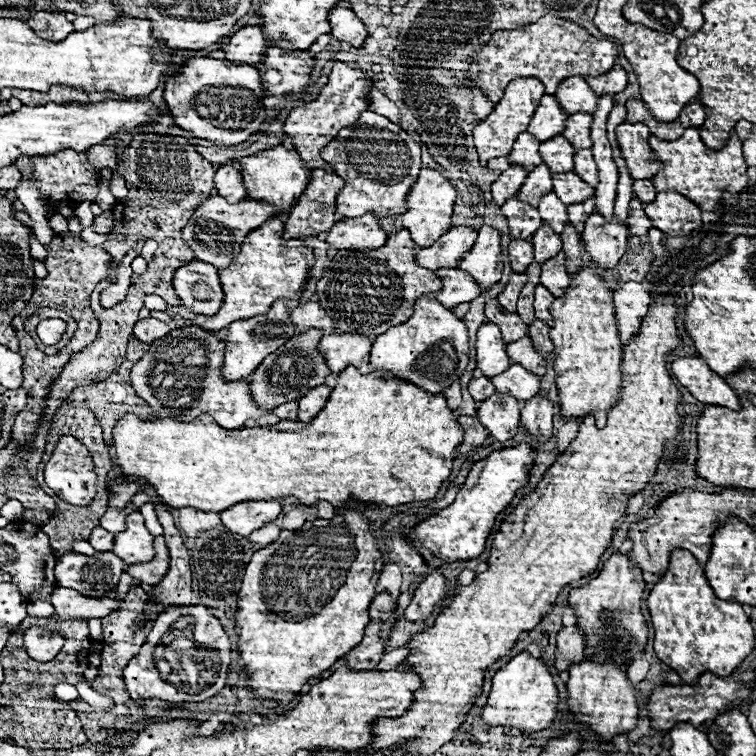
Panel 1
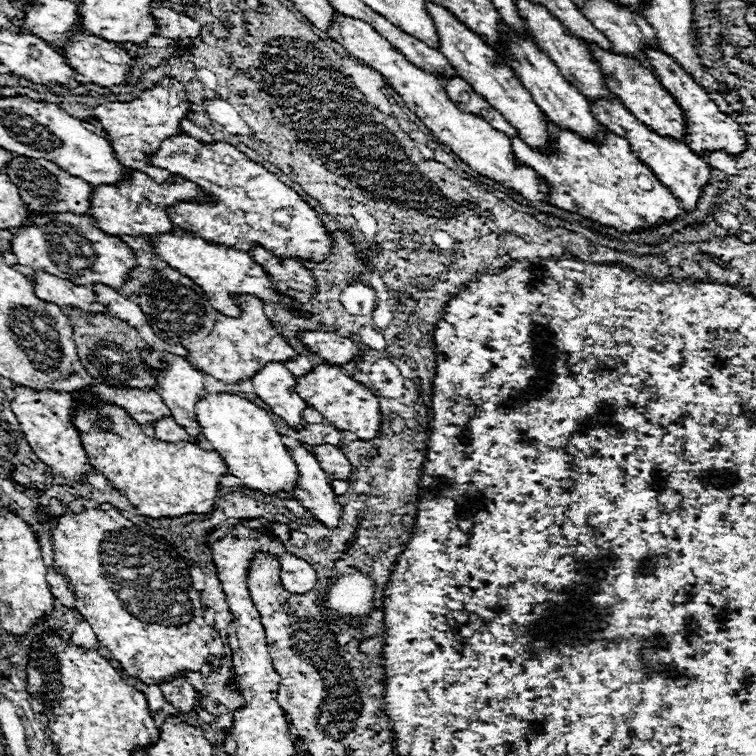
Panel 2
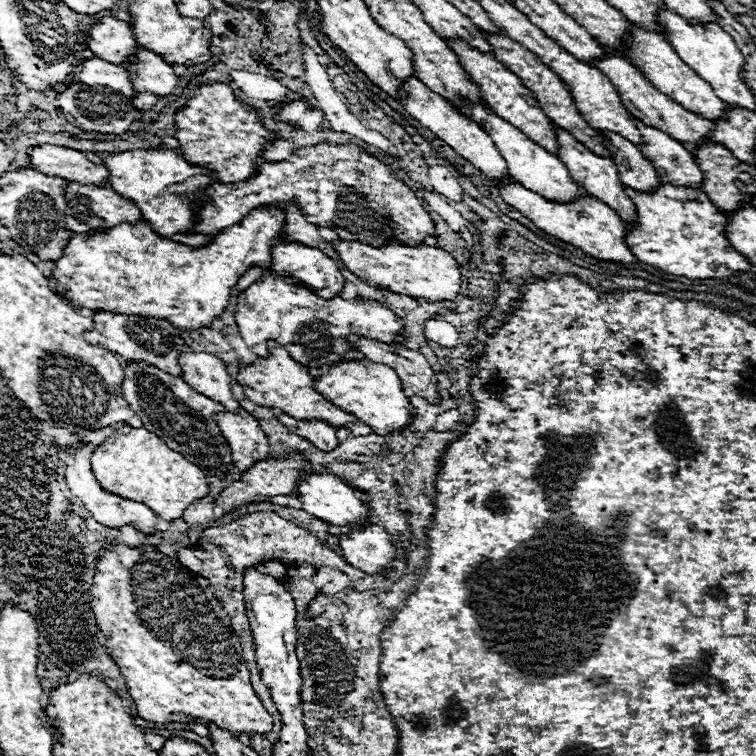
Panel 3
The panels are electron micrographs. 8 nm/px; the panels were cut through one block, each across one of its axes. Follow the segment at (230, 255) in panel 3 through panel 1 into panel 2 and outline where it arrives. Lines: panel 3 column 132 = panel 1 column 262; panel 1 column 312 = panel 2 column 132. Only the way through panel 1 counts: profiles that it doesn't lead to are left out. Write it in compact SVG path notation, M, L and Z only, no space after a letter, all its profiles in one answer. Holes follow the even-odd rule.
M74 212L36 214L12 234L10 244L20 264L32 270L52 272L54 276L68 276L68 280L76 280L76 284L108 284L118 290L124 284L124 276L134 266L132 248L120 238L94 228L92 216Z

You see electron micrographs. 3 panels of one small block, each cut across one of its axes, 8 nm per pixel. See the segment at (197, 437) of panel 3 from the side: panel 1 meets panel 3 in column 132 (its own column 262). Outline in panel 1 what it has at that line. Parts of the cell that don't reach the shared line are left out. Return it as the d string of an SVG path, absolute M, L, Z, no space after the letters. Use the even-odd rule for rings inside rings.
M312 328L302 336L292 336L288 344L272 352L272 356L264 358L264 362L256 368L250 380L252 400L260 410L274 410L286 402L298 402L302 396L308 394L310 388L316 388L316 384L326 384L330 372L324 364L324 358L318 354L320 338L322 332L318 328Z

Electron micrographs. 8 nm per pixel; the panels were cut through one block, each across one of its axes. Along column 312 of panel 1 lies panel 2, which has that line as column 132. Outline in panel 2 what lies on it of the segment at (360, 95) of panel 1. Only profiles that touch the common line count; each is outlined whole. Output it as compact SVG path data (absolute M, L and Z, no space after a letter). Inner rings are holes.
M162 78L156 86L144 90L132 102L106 102L106 104L96 106L94 118L106 130L106 138L110 140L114 156L120 160L120 164L124 164L126 168L144 172L144 174L152 176L152 180L156 180L156 182L164 182L164 180L172 178L172 174L150 166L144 152L156 152L156 148L160 148L164 138L174 136L176 132L182 132L180 120L186 118L188 106L190 106L190 102L186 100L184 86L174 78Z

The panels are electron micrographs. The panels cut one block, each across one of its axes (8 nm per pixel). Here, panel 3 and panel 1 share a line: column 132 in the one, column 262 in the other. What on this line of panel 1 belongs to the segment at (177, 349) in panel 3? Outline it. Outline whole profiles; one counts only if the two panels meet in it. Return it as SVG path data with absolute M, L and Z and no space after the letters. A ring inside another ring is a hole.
M284 302L272 304L270 312L264 316L252 316L246 320L236 320L228 326L228 334L224 338L224 362L222 362L222 378L224 380L244 380L248 378L264 356L276 352L282 344L286 344L294 336L294 324L288 320L288 310Z

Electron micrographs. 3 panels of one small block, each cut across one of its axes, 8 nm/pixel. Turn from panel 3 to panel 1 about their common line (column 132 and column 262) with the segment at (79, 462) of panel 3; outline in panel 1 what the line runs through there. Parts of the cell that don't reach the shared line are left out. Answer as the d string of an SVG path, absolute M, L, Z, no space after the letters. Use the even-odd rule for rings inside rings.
M250 500L234 504L228 510L220 512L220 520L228 530L250 536L254 530L262 528L262 524L276 520L280 510L280 500Z

